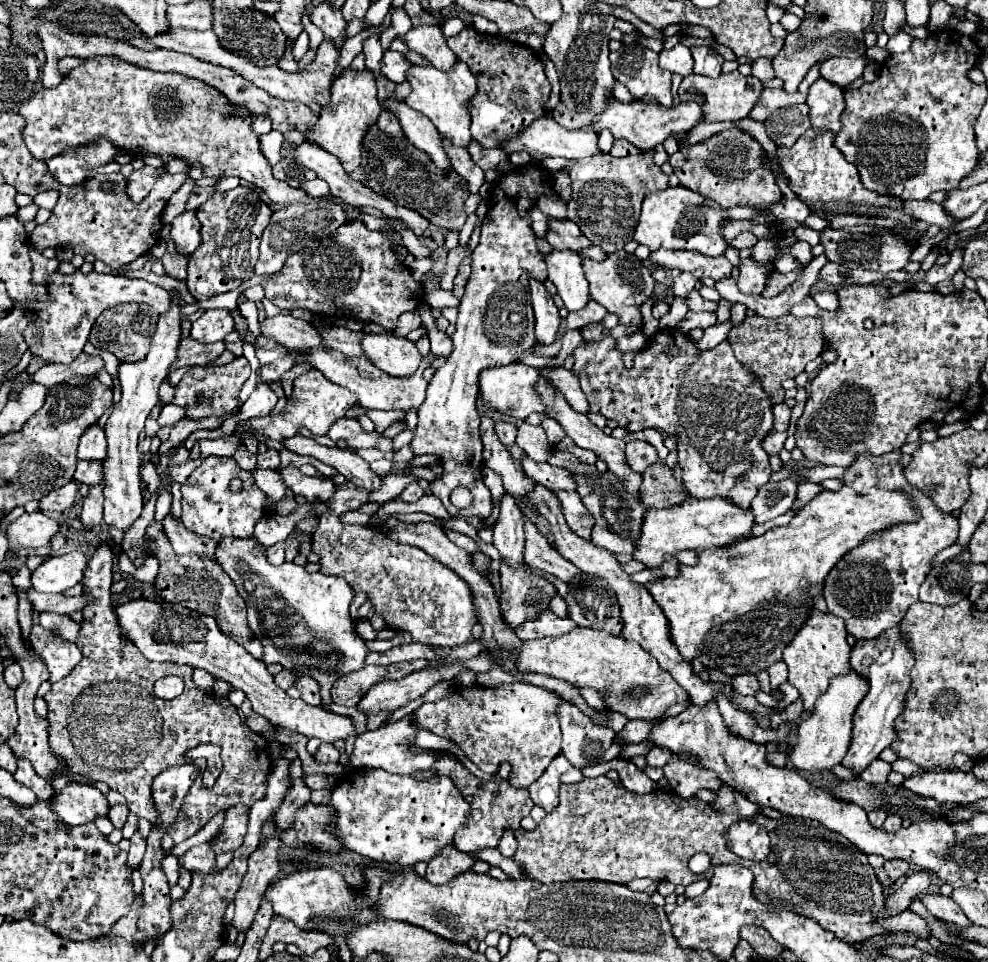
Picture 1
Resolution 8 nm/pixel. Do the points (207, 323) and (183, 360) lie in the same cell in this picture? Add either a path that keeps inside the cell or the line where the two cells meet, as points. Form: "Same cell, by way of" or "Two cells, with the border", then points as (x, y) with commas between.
Two cells, with the border (190, 336), (194, 340), (198, 340), (198, 342), (201, 342), (202, 344), (211, 344), (214, 342), (223, 341)

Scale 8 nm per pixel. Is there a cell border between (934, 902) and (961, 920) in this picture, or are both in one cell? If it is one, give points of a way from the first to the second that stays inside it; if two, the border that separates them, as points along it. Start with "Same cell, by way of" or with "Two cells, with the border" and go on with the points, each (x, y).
Same cell, by way of (947, 910)

